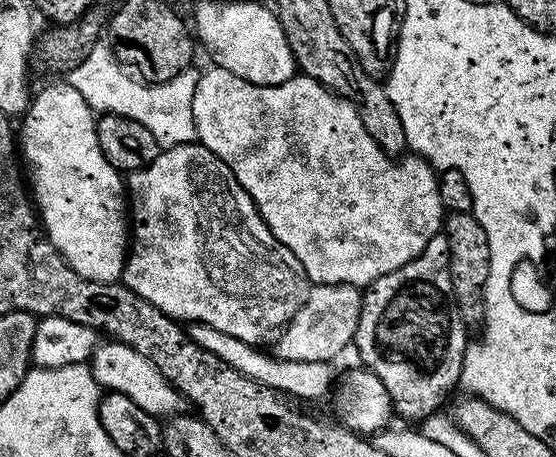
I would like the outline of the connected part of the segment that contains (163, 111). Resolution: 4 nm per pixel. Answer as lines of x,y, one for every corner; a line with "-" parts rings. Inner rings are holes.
98,44
89,50
89,55
75,69
68,71
67,81
95,112
139,120
151,132
151,136
155,136
158,147
168,148
197,141
193,101
199,74
195,71
193,68
184,70
170,82
146,84
118,62
108,45

